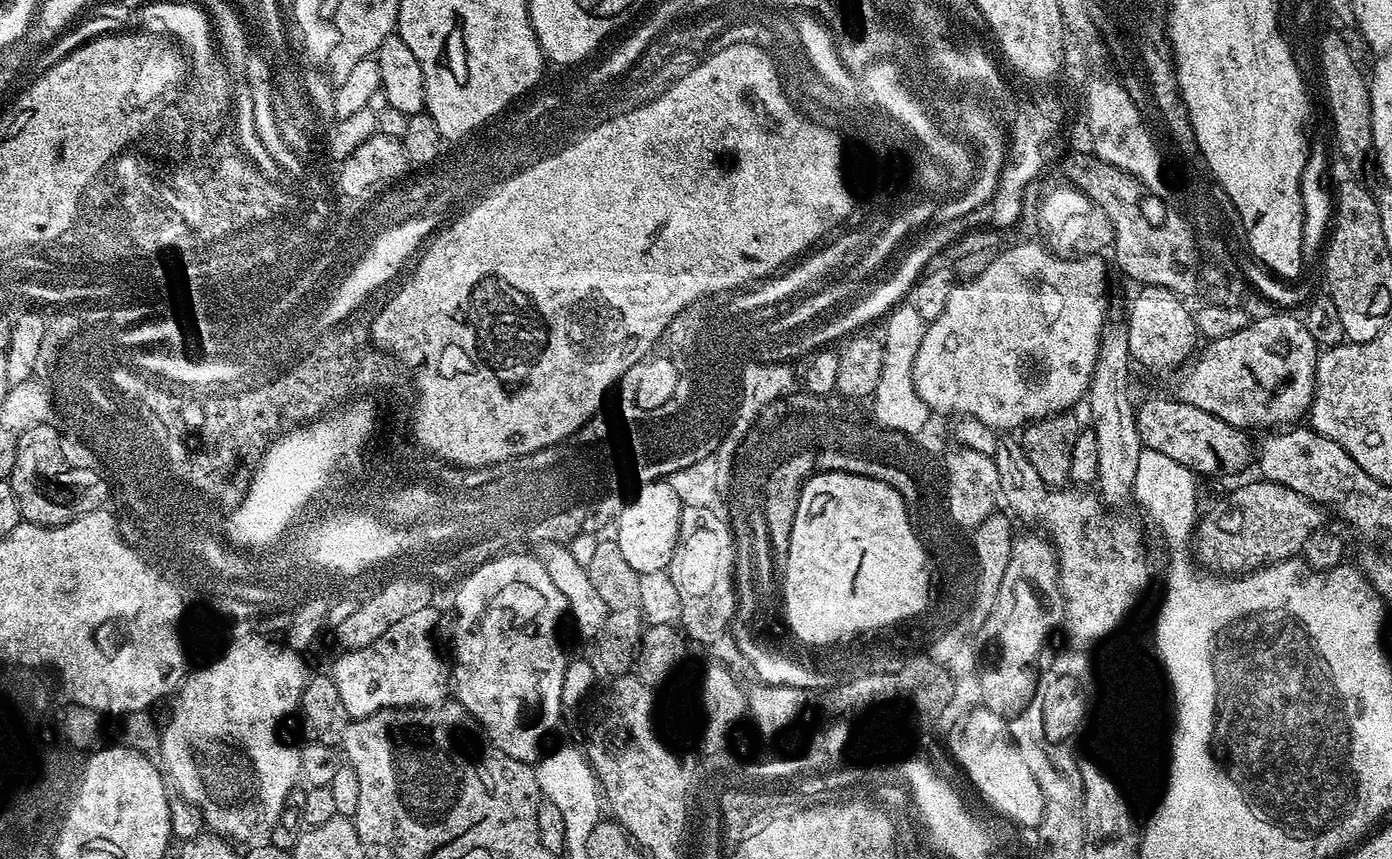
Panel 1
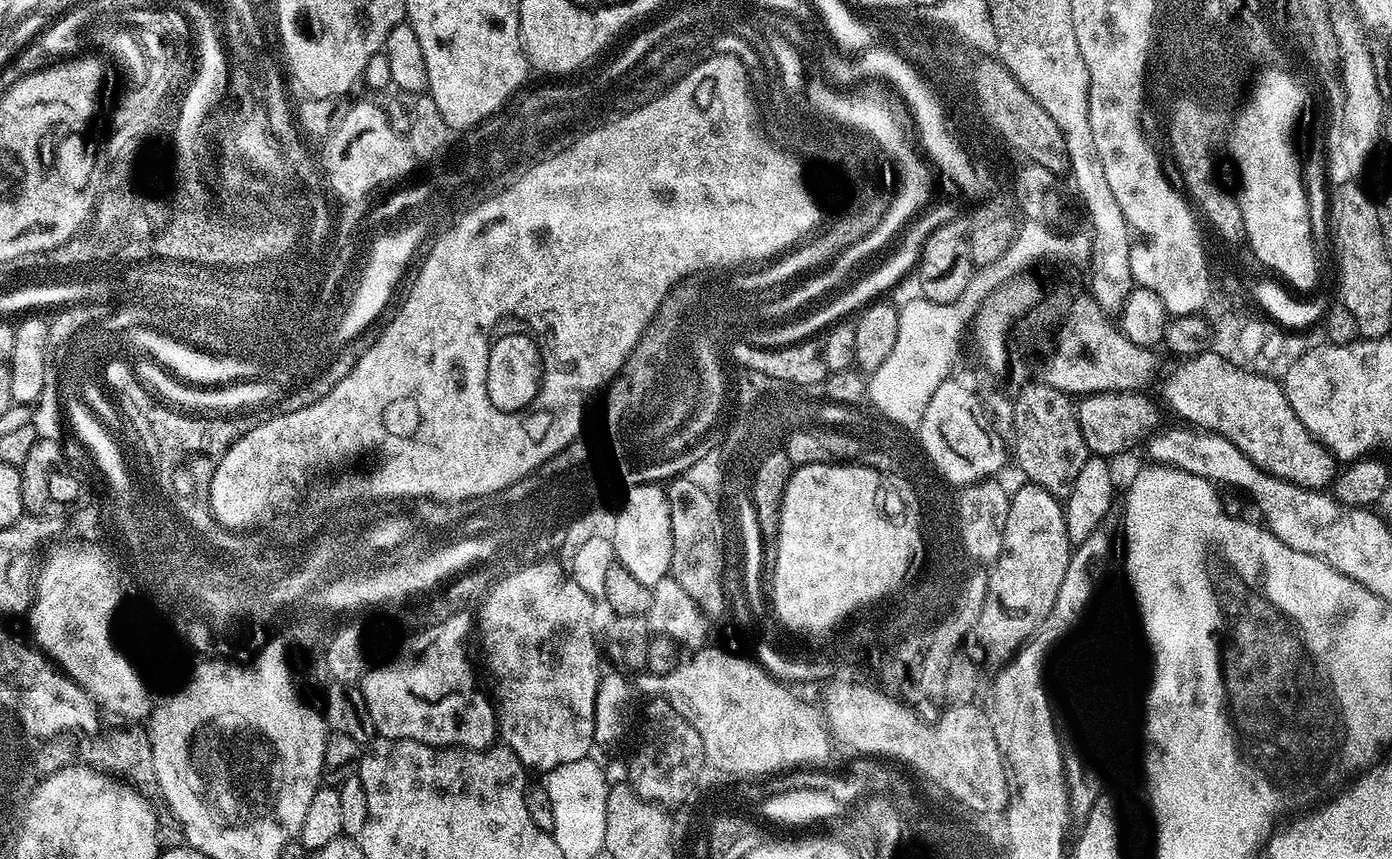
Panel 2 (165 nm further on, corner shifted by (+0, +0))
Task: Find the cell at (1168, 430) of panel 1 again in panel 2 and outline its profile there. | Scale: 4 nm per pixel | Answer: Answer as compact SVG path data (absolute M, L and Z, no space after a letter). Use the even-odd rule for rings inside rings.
M1134 390L1094 392L1079 399L1076 406L1076 417L1091 455L1113 458L1112 456L1128 449L1141 435L1142 438L1147 430L1153 429L1158 424L1156 423L1158 414L1155 406L1142 395L1144 394Z

